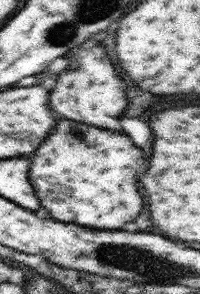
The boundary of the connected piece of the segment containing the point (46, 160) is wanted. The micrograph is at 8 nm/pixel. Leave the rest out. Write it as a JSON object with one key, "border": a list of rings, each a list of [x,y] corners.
{"border":[[[59,119],[57,127],[45,143],[37,149],[31,159],[29,179],[35,185],[35,193],[49,215],[63,223],[77,223],[95,229],[121,229],[125,223],[135,221],[143,209],[143,195],[139,193],[137,169],[143,163],[143,153],[133,145],[133,141],[117,131],[97,129],[93,125],[83,125],[79,121]]]}

